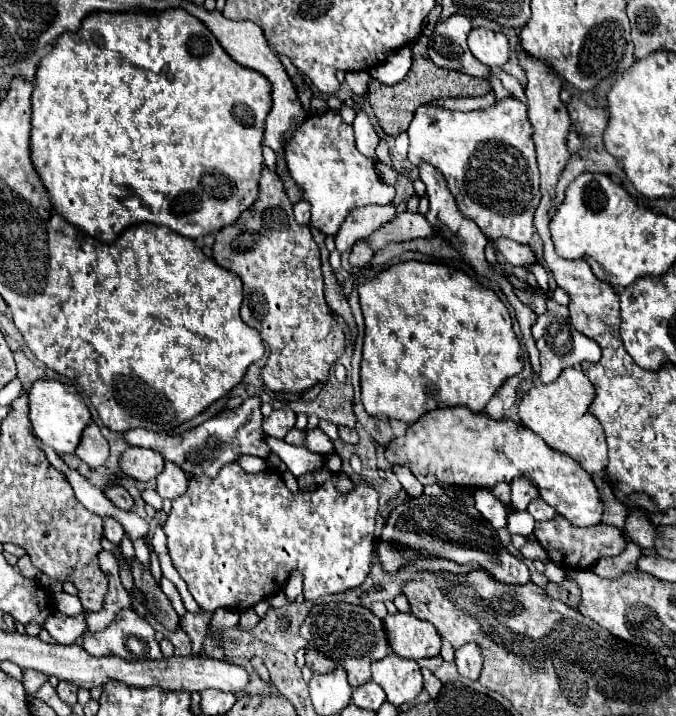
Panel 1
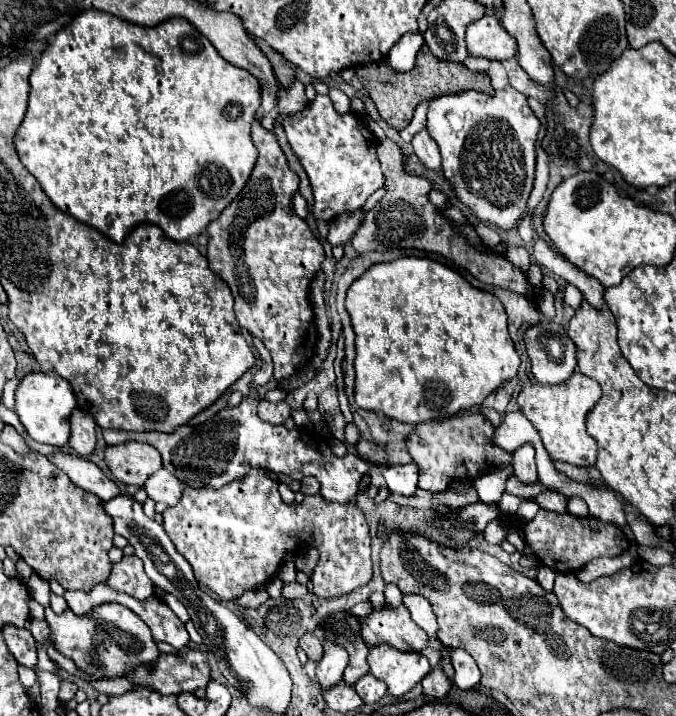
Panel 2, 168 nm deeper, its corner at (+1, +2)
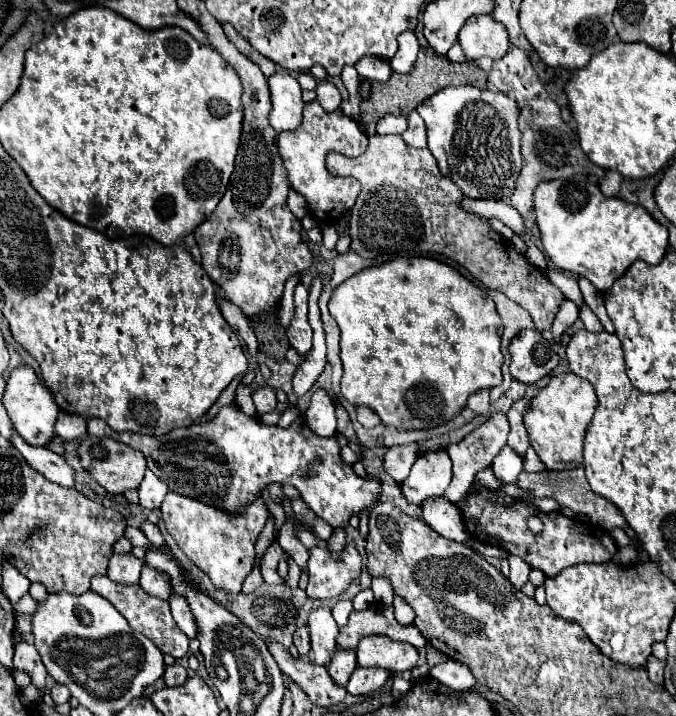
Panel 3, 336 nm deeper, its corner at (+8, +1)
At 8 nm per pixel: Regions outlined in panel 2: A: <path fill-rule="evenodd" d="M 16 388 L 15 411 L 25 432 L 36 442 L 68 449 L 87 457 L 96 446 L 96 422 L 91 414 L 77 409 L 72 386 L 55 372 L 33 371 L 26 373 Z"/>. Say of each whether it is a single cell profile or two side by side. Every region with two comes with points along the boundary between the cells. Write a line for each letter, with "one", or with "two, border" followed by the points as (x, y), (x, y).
A: two, border (76, 409), (70, 413), (68, 419), (70, 429), (67, 441), (68, 448)

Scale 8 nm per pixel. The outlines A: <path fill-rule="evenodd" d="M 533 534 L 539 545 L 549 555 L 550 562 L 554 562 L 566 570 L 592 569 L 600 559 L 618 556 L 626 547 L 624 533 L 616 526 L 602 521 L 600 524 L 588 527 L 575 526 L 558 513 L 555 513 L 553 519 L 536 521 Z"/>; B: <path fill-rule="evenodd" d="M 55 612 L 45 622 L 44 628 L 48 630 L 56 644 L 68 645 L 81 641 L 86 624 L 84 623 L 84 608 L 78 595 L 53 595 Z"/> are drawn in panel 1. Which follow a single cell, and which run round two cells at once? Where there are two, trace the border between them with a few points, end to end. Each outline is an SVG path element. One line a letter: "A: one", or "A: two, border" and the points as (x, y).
A: one
B: two, border (55, 611), (58, 610), (71, 616), (83, 613)

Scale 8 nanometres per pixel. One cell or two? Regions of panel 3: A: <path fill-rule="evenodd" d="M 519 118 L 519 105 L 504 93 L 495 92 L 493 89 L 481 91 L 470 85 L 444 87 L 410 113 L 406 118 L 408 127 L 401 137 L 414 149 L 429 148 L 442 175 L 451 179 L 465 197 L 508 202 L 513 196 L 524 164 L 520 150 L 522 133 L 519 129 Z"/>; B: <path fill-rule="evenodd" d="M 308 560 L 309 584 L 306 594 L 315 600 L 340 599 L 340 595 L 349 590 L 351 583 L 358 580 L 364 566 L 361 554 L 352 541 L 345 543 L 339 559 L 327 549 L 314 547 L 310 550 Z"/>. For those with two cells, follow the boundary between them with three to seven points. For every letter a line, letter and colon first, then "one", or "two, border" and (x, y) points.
A: two, border (417, 110), (416, 112), (424, 122), (427, 147)
B: one

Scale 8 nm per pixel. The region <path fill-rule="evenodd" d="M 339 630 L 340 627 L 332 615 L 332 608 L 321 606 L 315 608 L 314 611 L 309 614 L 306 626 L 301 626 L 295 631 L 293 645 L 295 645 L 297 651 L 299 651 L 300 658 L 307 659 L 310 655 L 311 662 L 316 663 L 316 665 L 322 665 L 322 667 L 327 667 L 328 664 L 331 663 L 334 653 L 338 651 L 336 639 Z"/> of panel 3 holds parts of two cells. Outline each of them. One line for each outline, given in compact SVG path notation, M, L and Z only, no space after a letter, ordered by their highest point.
M327 606L315 608L309 614L306 626L310 635L311 662L327 667L334 653L338 651L336 639L340 630L333 618L332 608Z
M301 626L295 631L293 645L295 645L297 651L299 651L300 658L307 659L307 657L311 655L310 635L307 626Z

